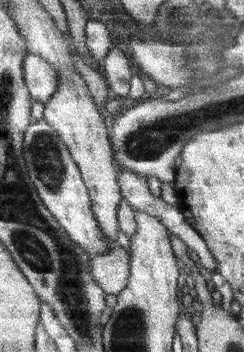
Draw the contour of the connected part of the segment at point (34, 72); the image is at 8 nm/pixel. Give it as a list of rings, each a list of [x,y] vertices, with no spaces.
[[[27,54],[23,61],[23,70],[33,100],[44,105],[52,100],[60,88],[60,76],[55,72],[55,68],[45,58]]]

